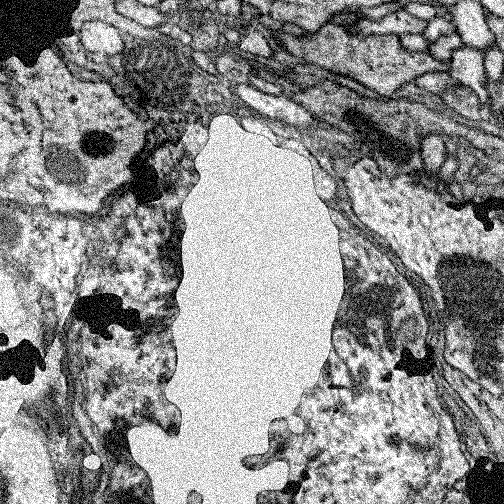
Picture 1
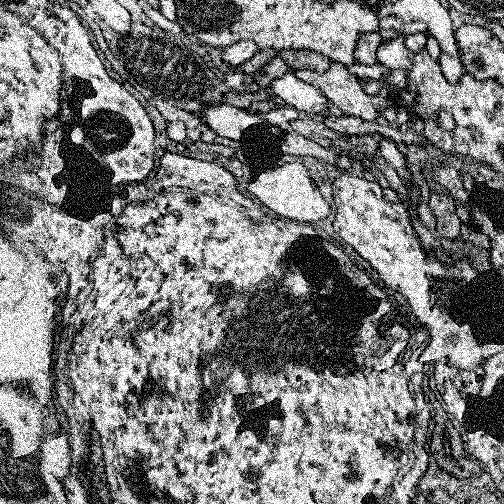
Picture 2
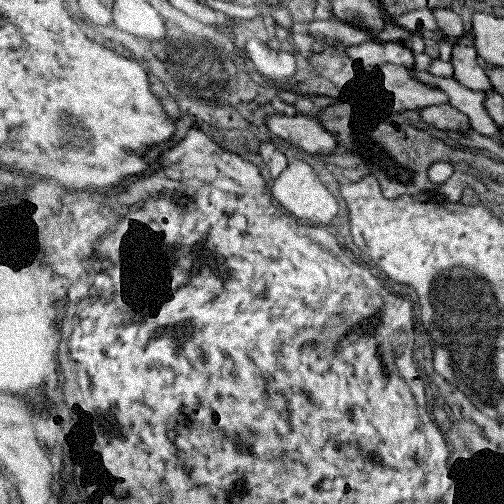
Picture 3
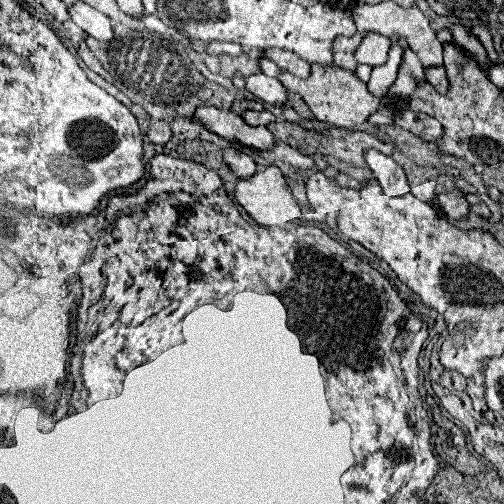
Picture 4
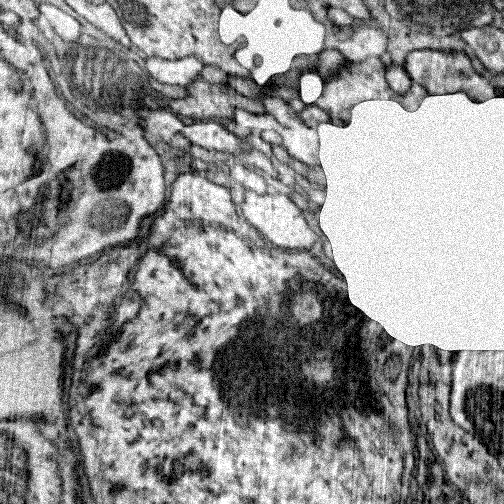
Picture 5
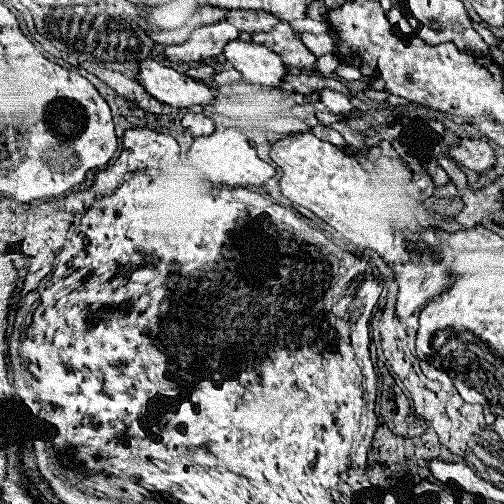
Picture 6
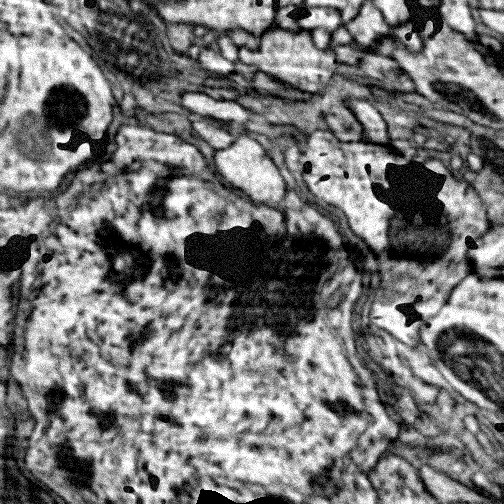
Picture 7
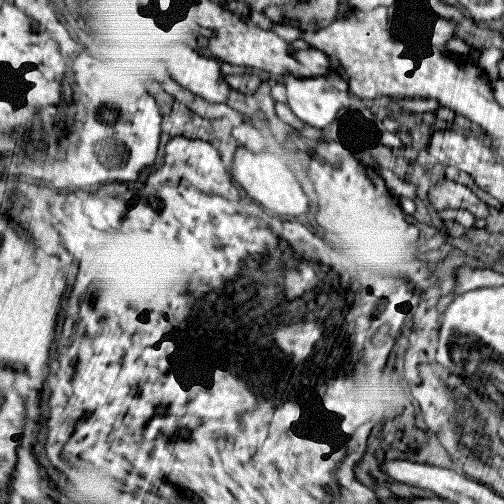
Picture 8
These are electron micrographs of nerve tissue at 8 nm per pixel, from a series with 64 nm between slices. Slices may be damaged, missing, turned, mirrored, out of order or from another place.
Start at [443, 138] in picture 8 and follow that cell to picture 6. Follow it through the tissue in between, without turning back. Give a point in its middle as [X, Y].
[476, 154]

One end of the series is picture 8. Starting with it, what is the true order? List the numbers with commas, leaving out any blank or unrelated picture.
8, 5, 6, 2, 4, 7, 1, 3

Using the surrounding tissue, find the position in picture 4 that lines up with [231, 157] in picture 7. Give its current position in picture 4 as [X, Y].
[254, 185]

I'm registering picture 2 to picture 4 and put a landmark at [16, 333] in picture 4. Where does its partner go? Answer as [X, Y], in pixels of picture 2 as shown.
[1, 325]

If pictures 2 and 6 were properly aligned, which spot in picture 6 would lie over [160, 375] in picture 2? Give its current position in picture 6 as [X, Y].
[119, 354]

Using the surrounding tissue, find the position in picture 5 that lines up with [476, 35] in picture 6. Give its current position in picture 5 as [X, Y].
[482, 84]

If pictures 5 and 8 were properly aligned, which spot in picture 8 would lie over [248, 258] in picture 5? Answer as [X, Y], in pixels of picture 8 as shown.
[234, 219]

